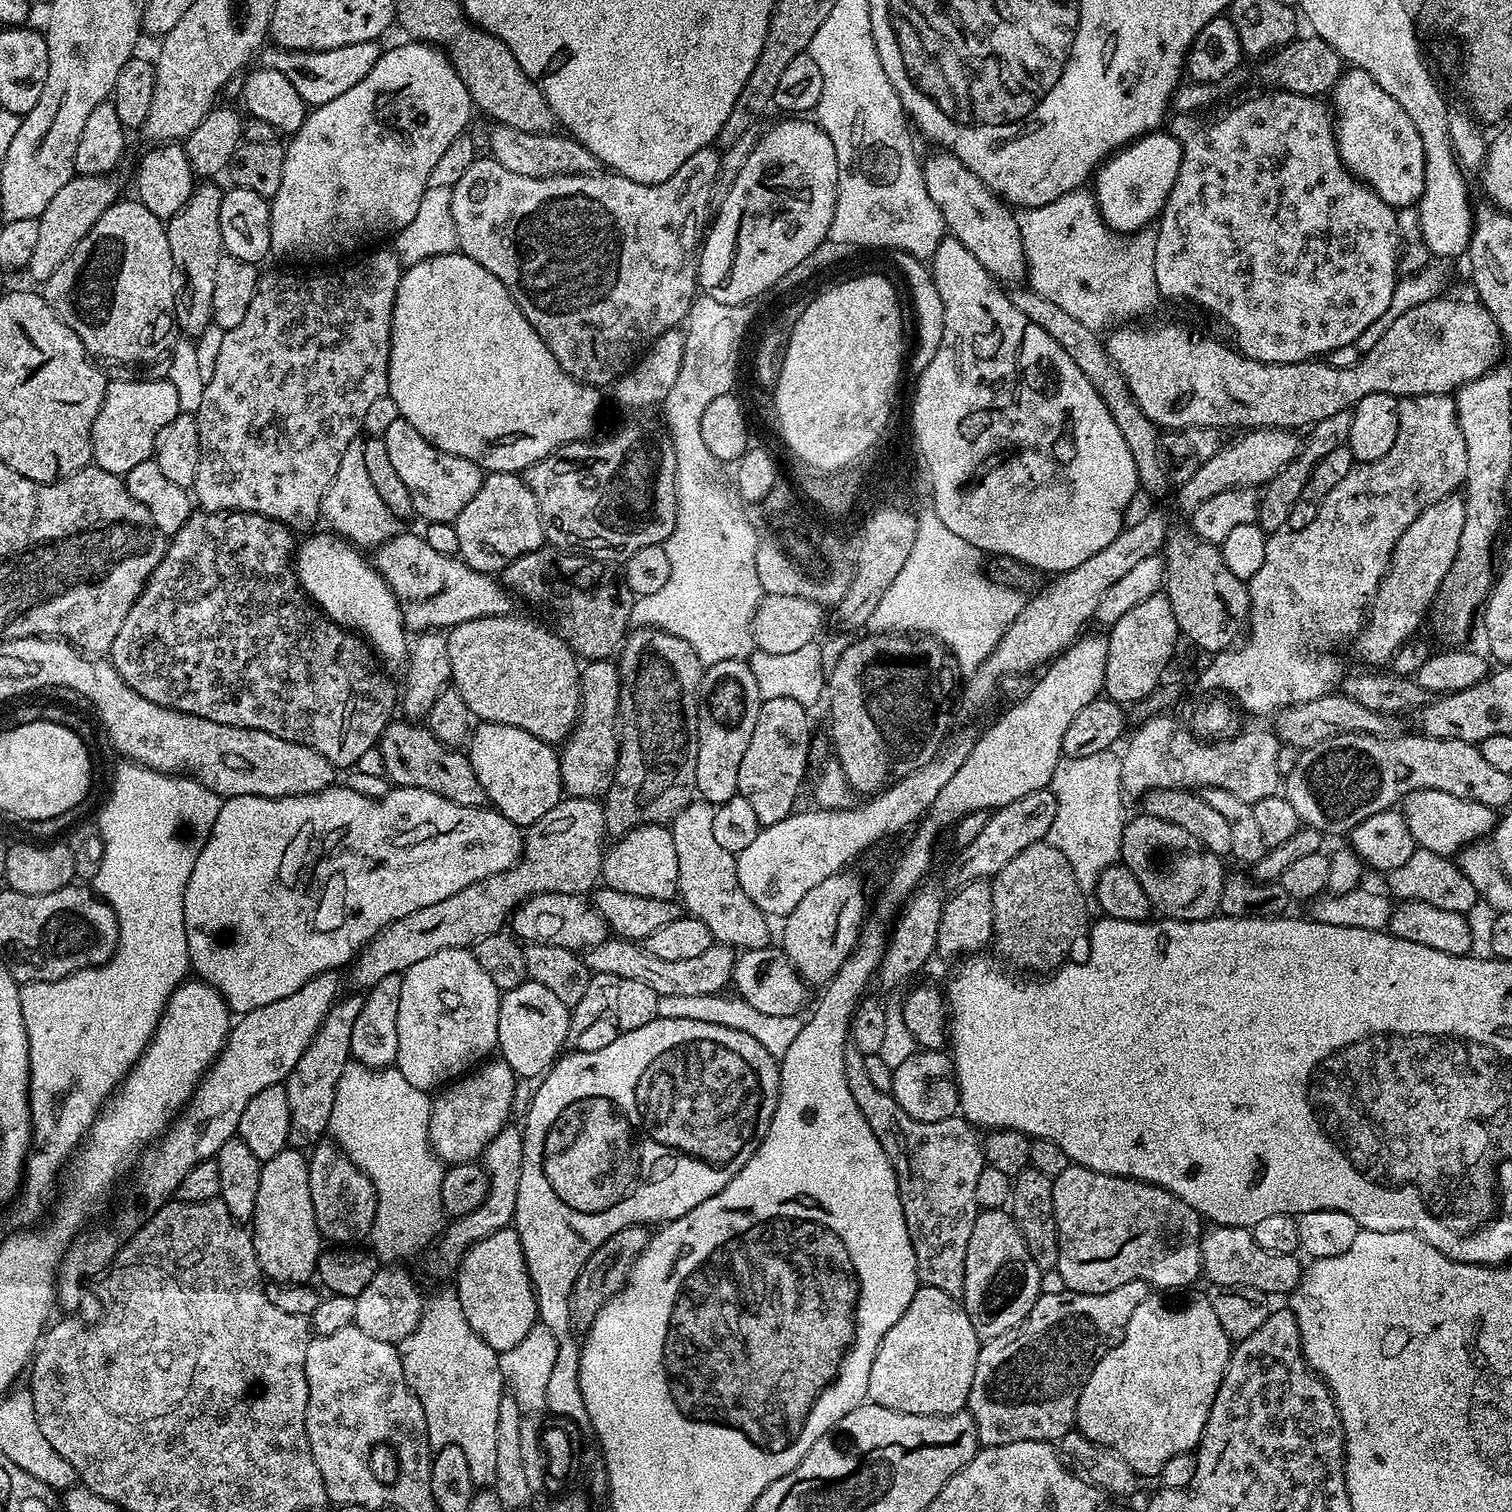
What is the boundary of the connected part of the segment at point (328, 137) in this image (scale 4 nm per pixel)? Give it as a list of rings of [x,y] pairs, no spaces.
[[[404,42],[397,48],[381,51],[378,62],[374,62],[374,70],[358,82],[358,86],[350,86],[346,94],[334,98],[334,102],[317,104],[305,115],[302,126],[287,141],[284,153],[284,165],[282,166],[282,186],[278,186],[278,194],[271,197],[272,209],[272,233],[270,242],[272,252],[280,256],[297,256],[300,260],[324,260],[327,256],[335,254],[339,248],[352,248],[363,236],[372,236],[375,232],[389,232],[395,234],[410,226],[415,212],[418,210],[418,202],[422,202],[422,194],[428,187],[430,170],[438,162],[438,158],[446,150],[444,144],[450,146],[454,142],[452,136],[440,136],[440,128],[420,128],[420,52],[424,52],[423,42]]]

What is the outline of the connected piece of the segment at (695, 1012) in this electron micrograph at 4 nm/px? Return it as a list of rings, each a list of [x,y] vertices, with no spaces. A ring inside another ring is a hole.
[[[735,994],[695,995],[679,997],[677,995],[659,996],[657,1016],[664,1018],[688,1018],[690,1021],[711,1022],[714,1025],[728,1026],[742,1030],[766,1046],[772,1056],[783,1059],[791,1043],[798,1038],[803,1019],[799,1015],[782,1016],[759,1013],[754,1006]]]

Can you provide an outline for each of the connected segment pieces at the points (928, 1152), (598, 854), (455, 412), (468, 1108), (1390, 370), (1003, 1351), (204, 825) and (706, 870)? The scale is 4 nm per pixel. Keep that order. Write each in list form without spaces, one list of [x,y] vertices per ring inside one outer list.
[[[849,1046],[844,1049],[844,1057],[846,1086],[850,1086],[850,1094],[854,1102],[858,1102],[862,1118],[866,1118],[870,1130],[874,1130],[874,1138],[878,1138],[882,1150],[894,1166],[902,1202],[902,1214],[906,1218],[906,1230],[910,1234],[916,1259],[916,1279],[925,1288],[942,1290],[942,1294],[950,1294],[957,1298],[963,1297],[966,1282],[966,1246],[970,1242],[970,1230],[974,1230],[978,1211],[976,1202],[978,1178],[986,1167],[981,1137],[977,1129],[959,1114],[942,1118],[938,1122],[918,1122],[918,1118],[910,1118],[910,1114],[906,1114],[902,1106],[898,1106],[891,1092],[878,1090],[878,1086],[870,1082],[864,1061],[865,1053],[855,1046]]]
[[[568,796],[561,798],[558,806],[554,806],[554,810],[549,810],[547,814],[542,814],[542,818],[538,818],[538,822],[527,825],[524,837],[524,851],[519,862],[517,862],[510,870],[506,870],[502,874],[494,874],[485,880],[474,882],[470,886],[466,886],[466,890],[458,890],[458,894],[450,894],[450,898],[446,898],[442,902],[434,902],[434,906],[426,906],[426,910],[414,910],[408,912],[406,918],[398,918],[391,920],[387,926],[380,931],[379,934],[368,941],[354,957],[352,968],[352,980],[360,987],[360,990],[373,988],[375,984],[382,984],[391,981],[393,978],[399,977],[410,966],[414,966],[414,962],[422,962],[422,958],[430,958],[430,954],[438,954],[438,950],[446,950],[447,948],[466,948],[471,949],[473,944],[477,944],[482,938],[486,938],[490,934],[501,931],[509,923],[510,917],[521,904],[524,904],[532,896],[538,894],[588,894],[593,891],[601,883],[602,873],[604,871],[604,853],[606,851],[606,843],[604,844],[604,836],[606,837],[606,818],[604,817],[604,805],[599,799],[591,800],[590,798],[578,798],[577,796]]]
[[[457,250],[447,252],[441,256],[431,256],[417,264],[407,265],[401,271],[398,282],[398,294],[394,298],[394,314],[392,315],[392,341],[390,342],[390,366],[388,367],[388,391],[387,395],[394,398],[394,406],[398,406],[400,419],[410,422],[422,438],[429,440],[438,450],[446,450],[450,454],[458,454],[462,458],[470,458],[477,466],[489,472],[515,472],[523,473],[524,469],[530,467],[534,462],[551,456],[563,449],[565,446],[572,446],[575,440],[584,440],[592,432],[596,424],[596,415],[600,412],[601,389],[593,388],[590,384],[580,384],[550,354],[546,342],[530,326],[526,314],[514,302],[514,298],[486,270],[486,266],[478,266],[474,258],[464,255]]]
[[[503,1060],[484,1062],[435,1093],[428,1140],[445,1165],[467,1164],[483,1157],[488,1143],[509,1123],[518,1077]]]
[[[1437,298],[1430,302],[1422,302],[1422,306],[1414,306],[1410,310],[1406,310],[1406,314],[1402,314],[1402,318],[1394,318],[1394,322],[1390,322],[1389,329],[1382,334],[1373,348],[1367,349],[1367,351],[1361,355],[1360,361],[1349,368],[1339,368],[1320,358],[1315,360],[1303,360],[1302,362],[1294,362],[1293,364],[1267,364],[1266,362],[1258,362],[1257,360],[1246,358],[1242,353],[1237,352],[1235,347],[1228,345],[1227,348],[1226,345],[1219,344],[1218,341],[1211,340],[1208,336],[1199,336],[1198,333],[1191,332],[1188,328],[1179,328],[1176,324],[1164,324],[1161,328],[1128,328],[1132,326],[1116,326],[1107,333],[1106,347],[1110,358],[1118,366],[1122,378],[1126,378],[1126,386],[1130,386],[1130,394],[1134,398],[1134,402],[1138,402],[1142,414],[1146,414],[1146,418],[1150,418],[1150,422],[1154,422],[1157,429],[1187,430],[1189,428],[1219,428],[1221,430],[1227,430],[1227,428],[1240,428],[1236,430],[1255,430],[1258,428],[1278,428],[1281,430],[1304,430],[1311,425],[1322,422],[1322,418],[1330,418],[1330,414],[1338,414],[1339,412],[1355,409],[1359,400],[1366,398],[1366,394],[1386,394],[1388,392],[1397,398],[1406,396],[1446,396],[1455,393],[1462,386],[1466,386],[1470,382],[1482,378],[1486,373],[1497,367],[1497,365],[1503,361],[1500,359],[1504,356],[1506,345],[1504,343],[1504,336],[1500,333],[1498,322],[1494,319],[1490,310],[1475,299],[1472,299],[1473,301],[1444,299],[1445,298]]]
[[[1131,1280],[1106,1294],[1082,1294],[1064,1291],[1062,1294],[1046,1294],[1034,1302],[1030,1314],[1014,1330],[998,1334],[980,1345],[978,1366],[974,1366],[974,1382],[970,1386],[966,1411],[978,1426],[978,1438],[985,1448],[1002,1446],[1010,1442],[1046,1440],[1058,1442],[1073,1431],[1078,1410],[1078,1398],[1084,1384],[1090,1378],[1094,1366],[1126,1334],[1134,1310],[1146,1302],[1150,1286],[1144,1280]]]
[[[120,762],[116,768],[116,781],[100,808],[100,820],[98,827],[102,834],[104,853],[102,854],[102,866],[98,874],[90,884],[97,896],[110,904],[116,911],[116,921],[120,927],[120,941],[116,946],[116,953],[107,964],[101,964],[99,968],[83,968],[66,978],[58,978],[54,982],[34,982],[23,985],[20,989],[20,1001],[22,1002],[22,1022],[26,1026],[26,1038],[28,1039],[28,1101],[32,1111],[32,1147],[26,1161],[26,1173],[22,1178],[22,1196],[28,1200],[48,1200],[52,1196],[52,1187],[56,1184],[56,1175],[61,1175],[62,1169],[72,1159],[77,1148],[91,1130],[96,1117],[100,1115],[101,1108],[111,1097],[112,1093],[120,1087],[120,1081],[132,1071],[132,1067],[140,1061],[140,1055],[146,1051],[152,1035],[160,1021],[160,1015],[164,1013],[164,1007],[172,992],[179,984],[183,984],[190,972],[188,962],[188,943],[186,942],[186,926],[184,925],[184,895],[186,894],[186,882],[190,882],[190,870],[194,870],[194,862],[198,862],[198,854],[202,854],[202,846],[206,846],[206,838],[210,838],[210,830],[214,830],[214,818],[218,818],[218,810],[222,803],[222,797],[216,792],[211,792],[200,781],[193,780],[187,774],[169,774],[155,772],[141,764]]]
[[[696,798],[670,822],[674,850],[678,853],[679,899],[687,915],[706,922],[715,943],[726,944],[733,950],[767,948],[769,917],[746,898],[746,890],[738,882],[735,855],[730,850],[722,850],[714,839],[715,813],[713,805]]]

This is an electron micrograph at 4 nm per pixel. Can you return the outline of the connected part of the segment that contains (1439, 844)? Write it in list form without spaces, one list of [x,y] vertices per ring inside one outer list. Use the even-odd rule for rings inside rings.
[[[1442,790],[1411,792],[1402,801],[1402,815],[1417,846],[1449,858],[1468,845],[1483,841],[1498,823],[1497,809],[1482,806],[1482,802],[1470,798],[1454,798],[1454,794]]]

